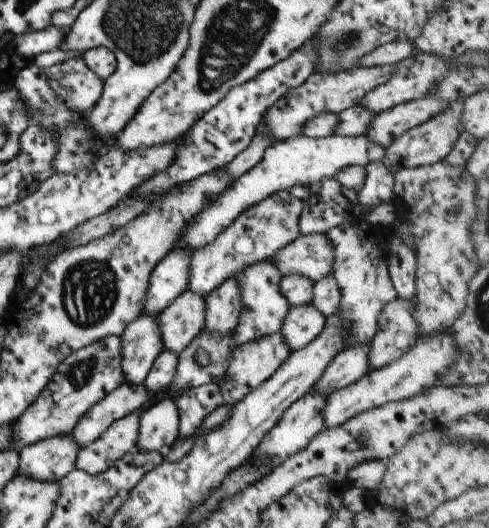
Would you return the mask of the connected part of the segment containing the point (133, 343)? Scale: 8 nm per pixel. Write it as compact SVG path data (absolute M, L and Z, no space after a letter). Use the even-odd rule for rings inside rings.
M141 314L121 334L122 372L128 384L145 384L154 361L164 349L162 332L158 328L158 314Z

